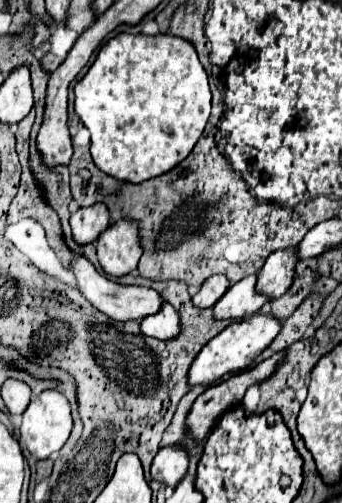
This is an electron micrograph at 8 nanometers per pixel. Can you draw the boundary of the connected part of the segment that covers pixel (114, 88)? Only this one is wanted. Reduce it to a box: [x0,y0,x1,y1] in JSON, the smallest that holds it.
[73,33,211,183]

